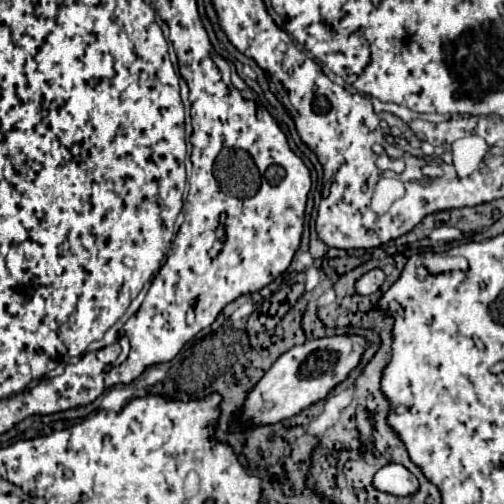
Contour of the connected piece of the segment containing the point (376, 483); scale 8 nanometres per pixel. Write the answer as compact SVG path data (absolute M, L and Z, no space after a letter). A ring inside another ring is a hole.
M387 464L373 476L373 488L379 492L387 492L393 496L413 496L419 490L417 478L399 464Z

